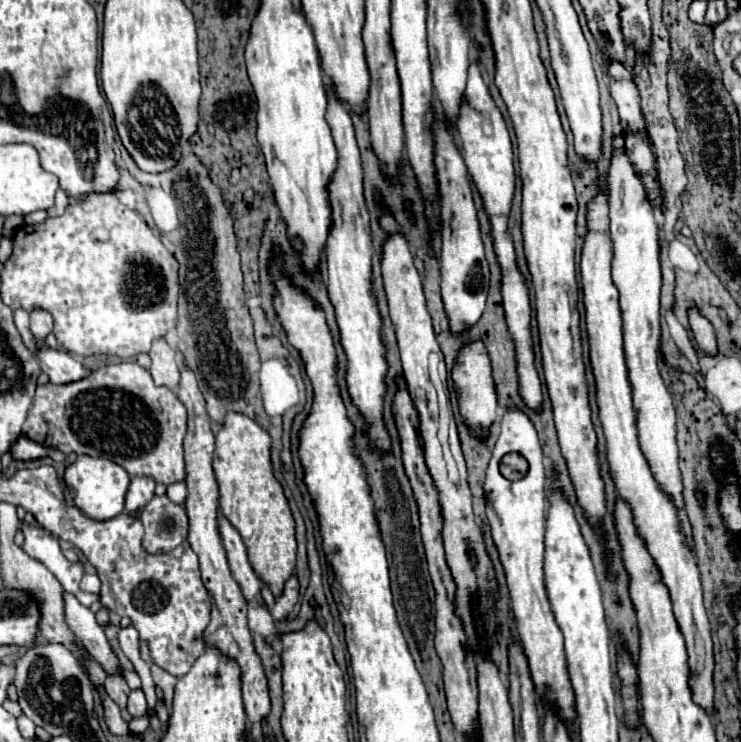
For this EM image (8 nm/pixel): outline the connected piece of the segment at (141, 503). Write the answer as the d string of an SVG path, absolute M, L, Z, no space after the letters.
M131 477L125 497L125 509L127 511L143 509L153 499L155 495L153 489L155 489L155 481L151 477Z

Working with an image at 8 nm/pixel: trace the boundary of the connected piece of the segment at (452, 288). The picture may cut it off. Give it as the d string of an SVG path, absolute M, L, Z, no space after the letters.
M435 123L435 167L439 181L439 197L441 197L441 295L443 307L449 321L451 335L463 335L463 331L471 329L483 309L489 289L489 265L483 253L483 241L479 235L479 223L475 215L475 205L471 197L471 187L467 181L467 167L463 157L455 145L455 137L443 123Z

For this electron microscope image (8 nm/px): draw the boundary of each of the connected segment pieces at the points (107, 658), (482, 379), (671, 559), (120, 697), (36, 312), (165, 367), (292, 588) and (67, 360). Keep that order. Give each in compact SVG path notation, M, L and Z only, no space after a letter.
M63 593L63 601L65 601L65 615L67 615L65 621L73 631L73 635L77 637L77 641L83 643L83 647L101 663L101 667L107 673L117 673L119 661L113 655L101 625L95 621L93 611L81 605L73 593Z
M481 341L471 343L461 351L457 367L453 371L453 379L461 391L461 413L467 419L471 431L477 435L483 435L483 437L489 435L489 427L497 419L499 407L497 407L497 399L495 399L495 385L493 385L493 377L491 377L489 355Z
M599 195L589 203L587 211L589 233L585 237L583 259L581 259L581 281L583 281L583 303L585 303L585 323L591 345L591 365L597 383L597 405L599 419L607 439L607 457L617 485L619 497L631 507L633 523L643 539L649 555L653 557L661 581L667 585L673 605L673 615L677 619L679 631L685 637L689 655L689 689L693 701L705 709L709 715L715 711L713 703L713 643L711 643L711 623L705 613L699 569L689 547L683 543L679 531L679 521L675 519L675 505L655 483L649 465L641 453L635 429L635 409L631 403L631 387L627 379L625 355L623 355L623 331L621 331L621 311L619 293L611 281L611 239L609 239L609 205L607 195Z
M107 675L107 679L105 679L105 691L107 691L107 695L119 707L125 707L127 695L129 695L129 685L127 685L127 681L125 681L123 675Z
M33 309L31 317L31 333L35 339L45 339L53 331L53 317L45 309Z
M157 339L149 351L151 357L151 375L155 385L169 387L171 391L179 389L181 375L179 375L179 363L177 363L177 353L167 345L165 339Z
M297 575L289 577L287 583L285 583L283 593L279 597L275 597L267 585L261 589L261 595L263 595L263 601L267 603L269 613L275 619L283 619L283 617L289 615L289 611L297 603L297 597L299 597L299 579L297 579Z
M37 341L37 359L41 371L49 375L51 383L69 383L69 381L79 381L83 375L87 375L87 369L75 361L67 351L63 349L51 349Z

